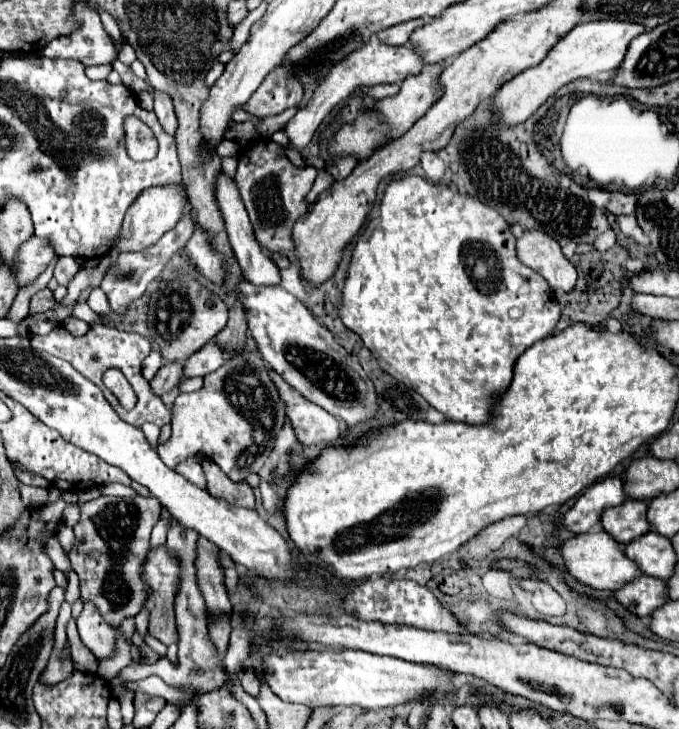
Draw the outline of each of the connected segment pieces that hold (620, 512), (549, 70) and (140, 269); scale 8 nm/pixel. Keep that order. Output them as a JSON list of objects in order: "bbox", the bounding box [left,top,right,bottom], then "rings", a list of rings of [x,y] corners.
[{"bbox":[600,499,650,545],"rings":[[[626,499],[626,503],[602,511],[600,525],[614,537],[614,541],[626,545],[632,539],[650,531],[650,525],[646,521],[646,509],[648,505],[644,501]]]},{"bbox":[494,19,646,125],"rings":[[[608,19],[608,21],[578,23],[566,37],[562,37],[556,43],[556,47],[546,55],[542,63],[518,73],[494,95],[494,111],[500,113],[500,123],[502,125],[524,123],[550,95],[554,95],[566,83],[580,77],[592,77],[604,71],[618,69],[622,65],[630,41],[640,33],[646,33],[646,27],[634,21]]]},{"bbox":[100,217,192,311],"rings":[[[184,217],[178,221],[178,225],[174,229],[170,229],[168,233],[164,233],[156,245],[148,247],[146,251],[138,251],[138,253],[120,253],[118,259],[108,267],[108,271],[104,273],[104,279],[100,283],[100,289],[106,293],[108,297],[108,303],[114,311],[126,311],[128,305],[138,299],[152,281],[156,281],[156,277],[160,275],[160,271],[164,269],[164,265],[168,263],[168,259],[182,251],[182,247],[186,245],[186,241],[190,239],[192,235],[192,219],[190,217]]]}]

